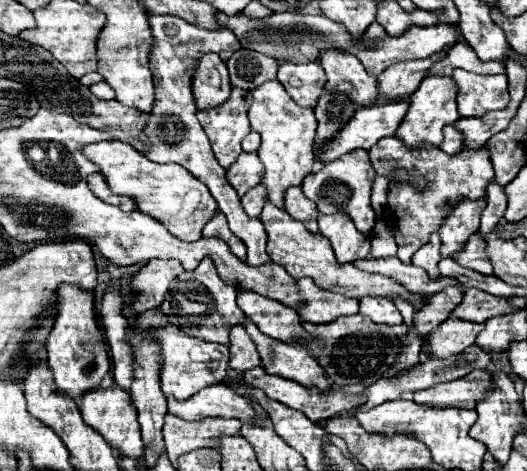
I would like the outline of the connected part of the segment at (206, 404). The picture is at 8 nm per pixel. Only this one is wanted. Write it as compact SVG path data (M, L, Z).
M223 383L201 389L185 401L167 395L167 405L169 413L179 415L185 421L199 421L205 417L237 417L241 421L251 421L255 417L249 401Z

